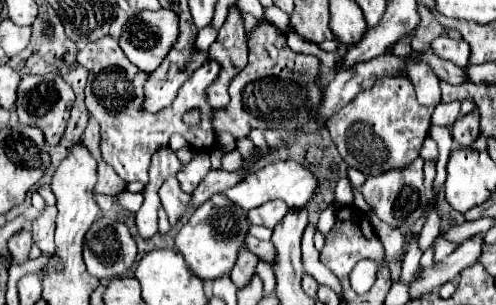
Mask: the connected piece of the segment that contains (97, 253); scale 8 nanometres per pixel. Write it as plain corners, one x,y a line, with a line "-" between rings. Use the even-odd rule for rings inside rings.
100,217
86,233
84,263
98,279
122,277
136,261
136,243
124,223

